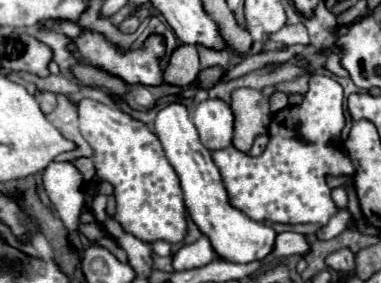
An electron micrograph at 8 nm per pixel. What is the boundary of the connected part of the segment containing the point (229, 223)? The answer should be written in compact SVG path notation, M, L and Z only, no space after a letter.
M172 103L164 107L162 111L158 111L154 127L170 165L178 173L188 215L202 231L202 235L210 239L216 255L224 261L234 261L234 263L250 263L256 259L264 259L264 255L272 251L272 239L276 237L276 231L266 223L258 223L250 219L246 213L230 205L228 193L222 183L222 175L212 161L210 149L202 145L188 109L182 103Z

